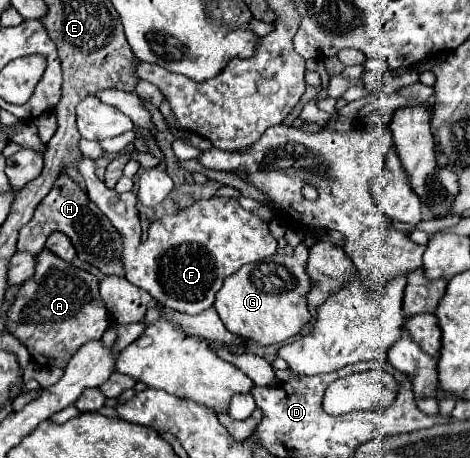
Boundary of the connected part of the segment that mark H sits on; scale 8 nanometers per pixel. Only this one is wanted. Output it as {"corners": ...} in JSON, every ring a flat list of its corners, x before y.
{"corners":[[59,175,53,189,47,197,37,205,33,219,21,229,17,249,39,253,53,231,61,231,71,237,77,257,95,265,103,275,117,275,125,277,123,267,123,239,121,233,111,225,111,221,101,213,101,209,79,189,79,185,69,175]]}

